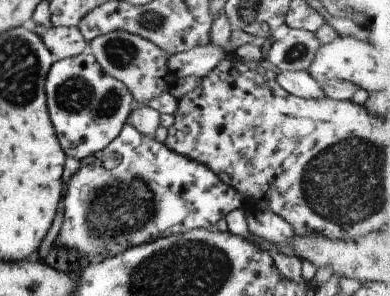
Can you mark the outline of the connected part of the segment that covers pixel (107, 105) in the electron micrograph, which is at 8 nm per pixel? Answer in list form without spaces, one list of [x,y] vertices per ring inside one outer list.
[[[87,51],[55,60],[47,71],[43,86],[46,109],[59,146],[65,157],[79,161],[103,150],[119,134],[134,107],[127,87],[106,75]]]

